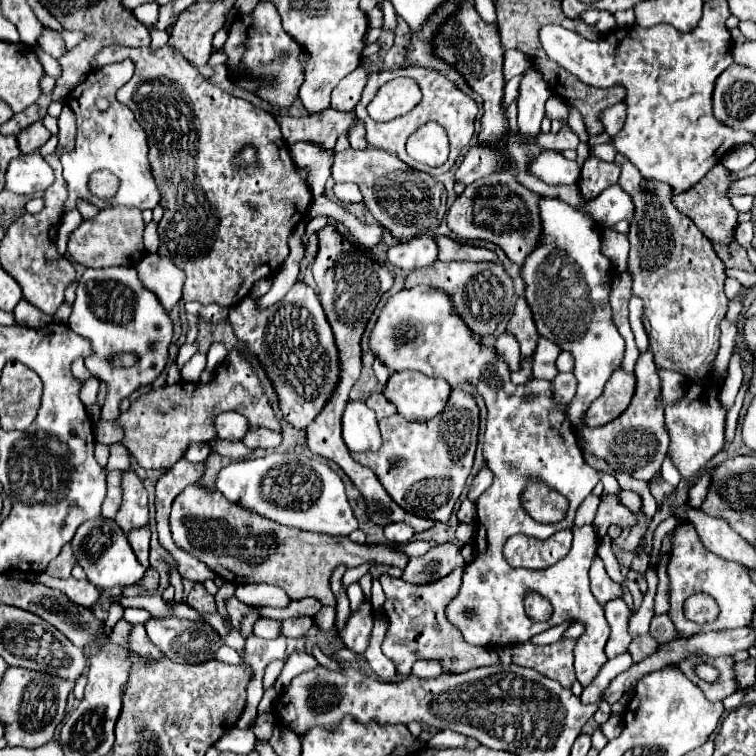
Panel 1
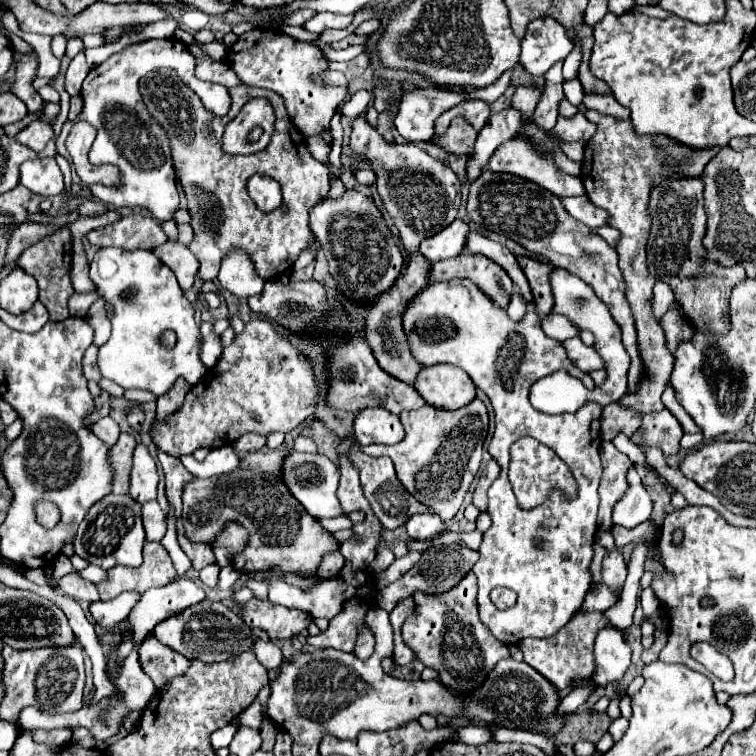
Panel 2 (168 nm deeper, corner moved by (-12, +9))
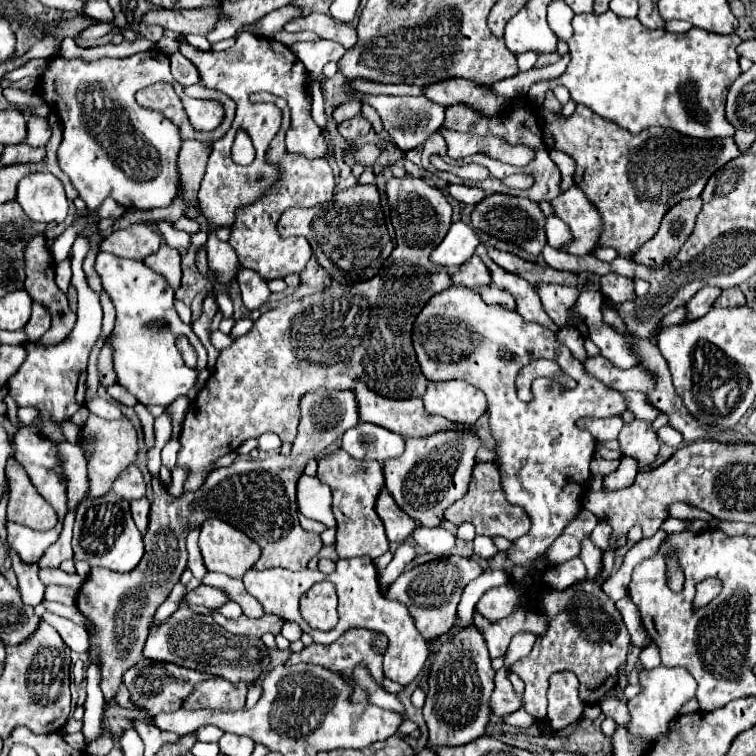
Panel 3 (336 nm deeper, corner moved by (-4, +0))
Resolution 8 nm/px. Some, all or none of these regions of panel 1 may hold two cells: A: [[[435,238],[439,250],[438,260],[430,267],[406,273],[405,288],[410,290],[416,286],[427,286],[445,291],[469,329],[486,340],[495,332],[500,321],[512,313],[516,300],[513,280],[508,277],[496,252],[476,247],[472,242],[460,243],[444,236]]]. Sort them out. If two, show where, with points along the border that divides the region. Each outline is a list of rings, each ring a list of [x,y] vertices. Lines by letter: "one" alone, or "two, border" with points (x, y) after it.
A: two, border (438, 260), (495, 261), (500, 264)

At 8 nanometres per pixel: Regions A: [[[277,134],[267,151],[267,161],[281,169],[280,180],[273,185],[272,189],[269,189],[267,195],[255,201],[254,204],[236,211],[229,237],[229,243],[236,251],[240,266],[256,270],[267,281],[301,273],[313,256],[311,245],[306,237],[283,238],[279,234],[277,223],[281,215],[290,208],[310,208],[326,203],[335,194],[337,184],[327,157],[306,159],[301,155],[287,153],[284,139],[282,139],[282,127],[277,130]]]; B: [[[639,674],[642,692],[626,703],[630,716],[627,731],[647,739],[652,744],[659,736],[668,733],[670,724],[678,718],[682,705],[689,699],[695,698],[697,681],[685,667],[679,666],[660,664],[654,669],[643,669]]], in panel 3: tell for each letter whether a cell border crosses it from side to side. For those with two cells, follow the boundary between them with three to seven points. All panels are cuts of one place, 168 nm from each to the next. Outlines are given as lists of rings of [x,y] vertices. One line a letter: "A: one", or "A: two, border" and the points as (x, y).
A: one
B: one

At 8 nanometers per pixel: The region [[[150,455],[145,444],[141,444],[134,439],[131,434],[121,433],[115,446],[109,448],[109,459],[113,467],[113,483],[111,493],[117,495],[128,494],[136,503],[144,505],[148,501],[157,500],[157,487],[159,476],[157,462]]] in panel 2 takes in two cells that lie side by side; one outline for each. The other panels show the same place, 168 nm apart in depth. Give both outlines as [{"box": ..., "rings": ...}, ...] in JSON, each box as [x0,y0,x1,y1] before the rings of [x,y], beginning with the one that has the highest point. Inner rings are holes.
[{"box":[109,433,138,495],"rings":[[[121,433],[115,446],[109,448],[109,459],[113,467],[113,483],[111,493],[117,495],[128,494],[130,472],[133,466],[133,452],[138,441],[131,434]]]},{"box":[128,442,159,505],"rings":[[[138,442],[133,454],[128,495],[136,503],[144,505],[148,501],[157,500],[159,482],[157,462],[154,461],[145,444]]]}]

